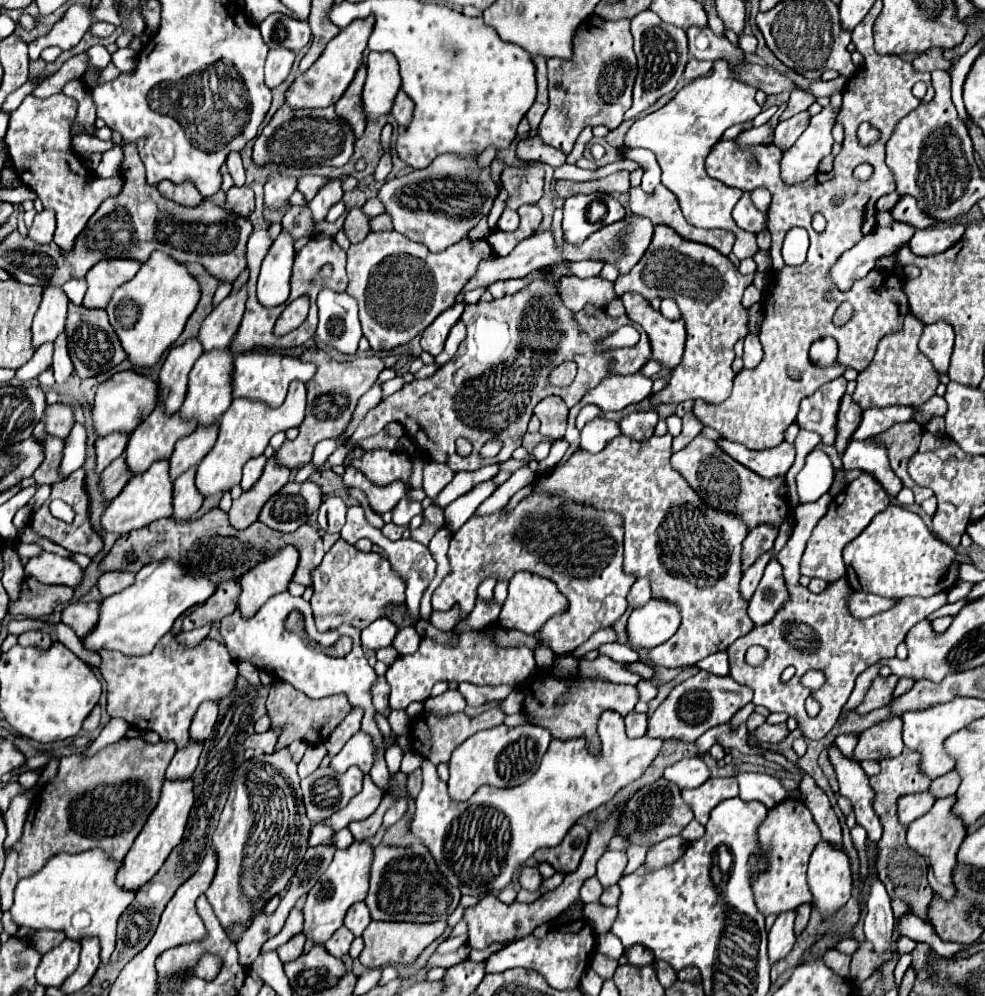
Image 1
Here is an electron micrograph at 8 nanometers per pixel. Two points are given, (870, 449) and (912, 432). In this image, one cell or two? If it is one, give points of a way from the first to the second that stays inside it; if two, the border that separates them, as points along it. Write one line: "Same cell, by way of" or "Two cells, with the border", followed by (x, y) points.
Two cells, with the border (875, 438), (879, 439), (883, 446), (886, 446), (890, 467), (900, 477), (903, 486)

